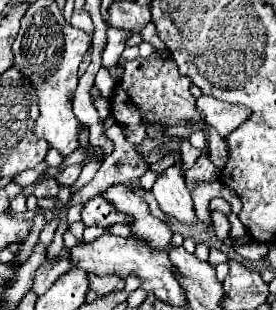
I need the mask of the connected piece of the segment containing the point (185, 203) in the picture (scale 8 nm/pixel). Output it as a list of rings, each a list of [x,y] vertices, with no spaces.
[[[172,165],[166,171],[162,171],[152,187],[152,195],[158,201],[162,213],[168,217],[178,219],[180,223],[194,227],[198,223],[190,191],[186,189],[184,177],[180,173],[182,165]]]

